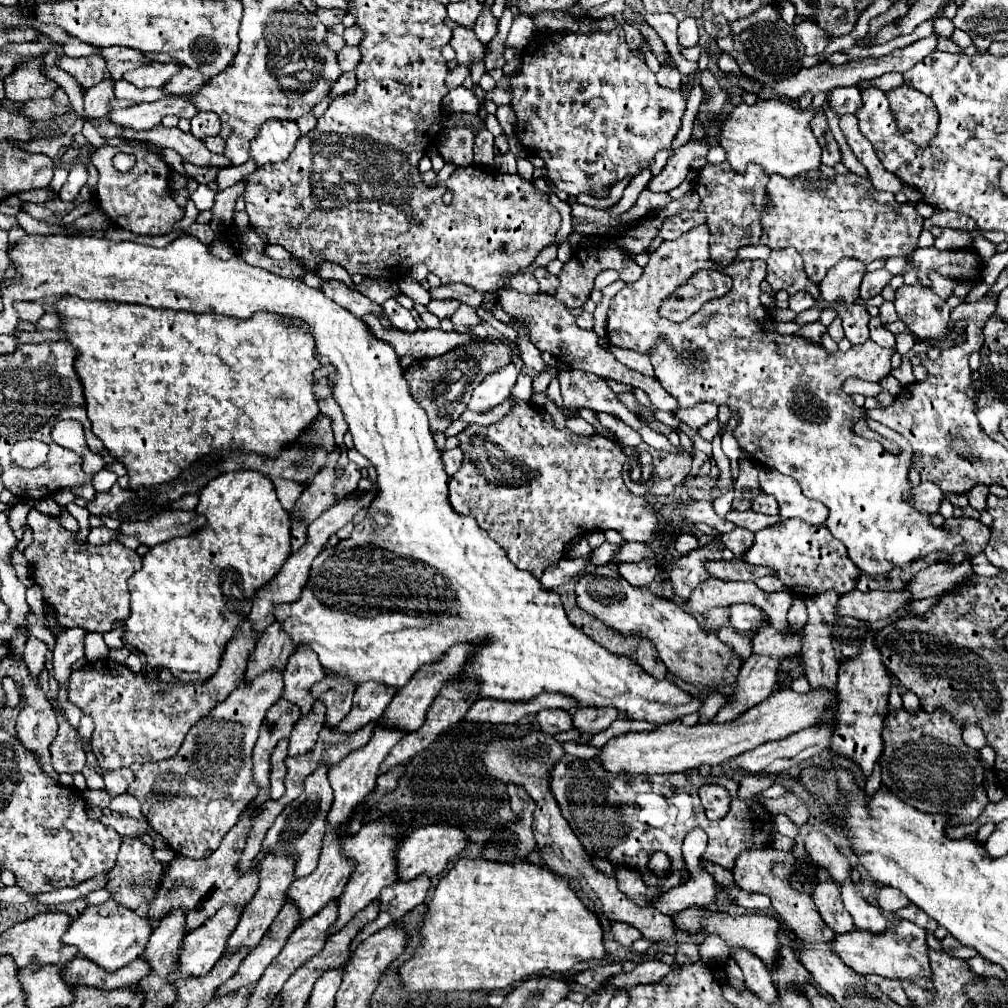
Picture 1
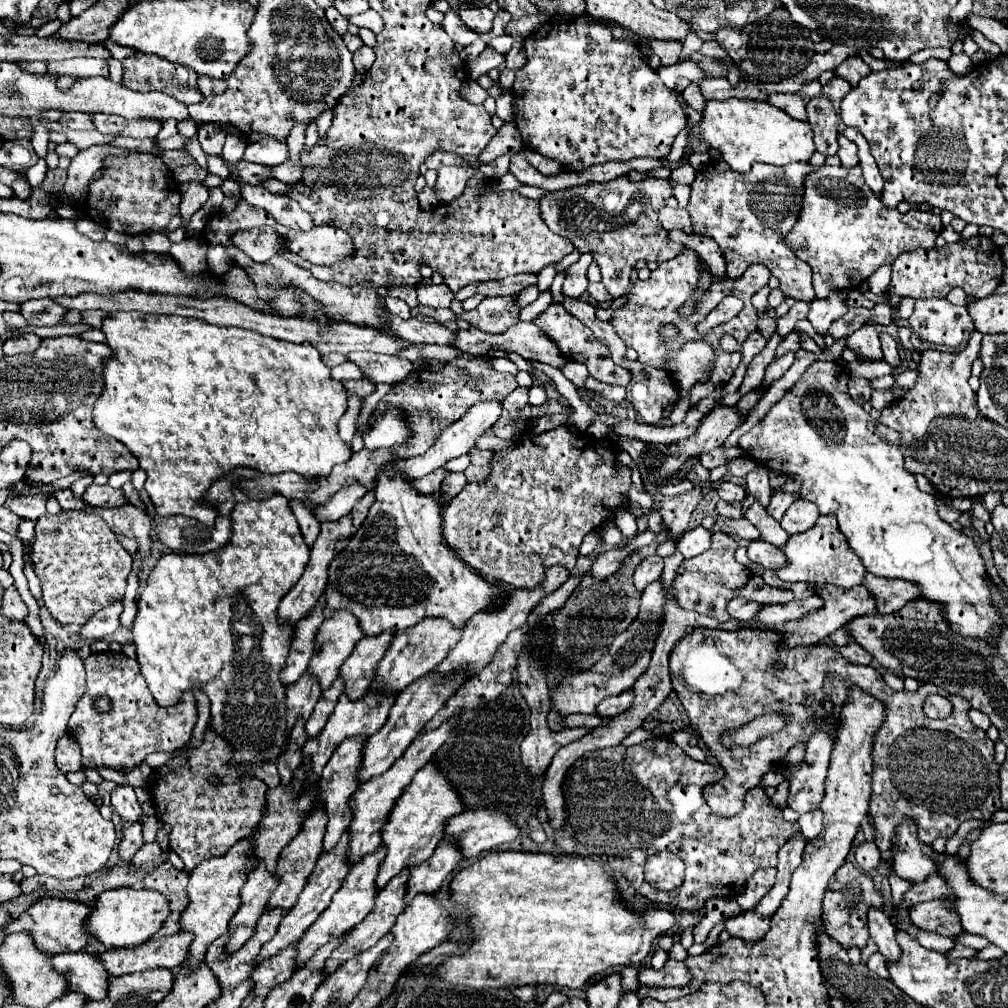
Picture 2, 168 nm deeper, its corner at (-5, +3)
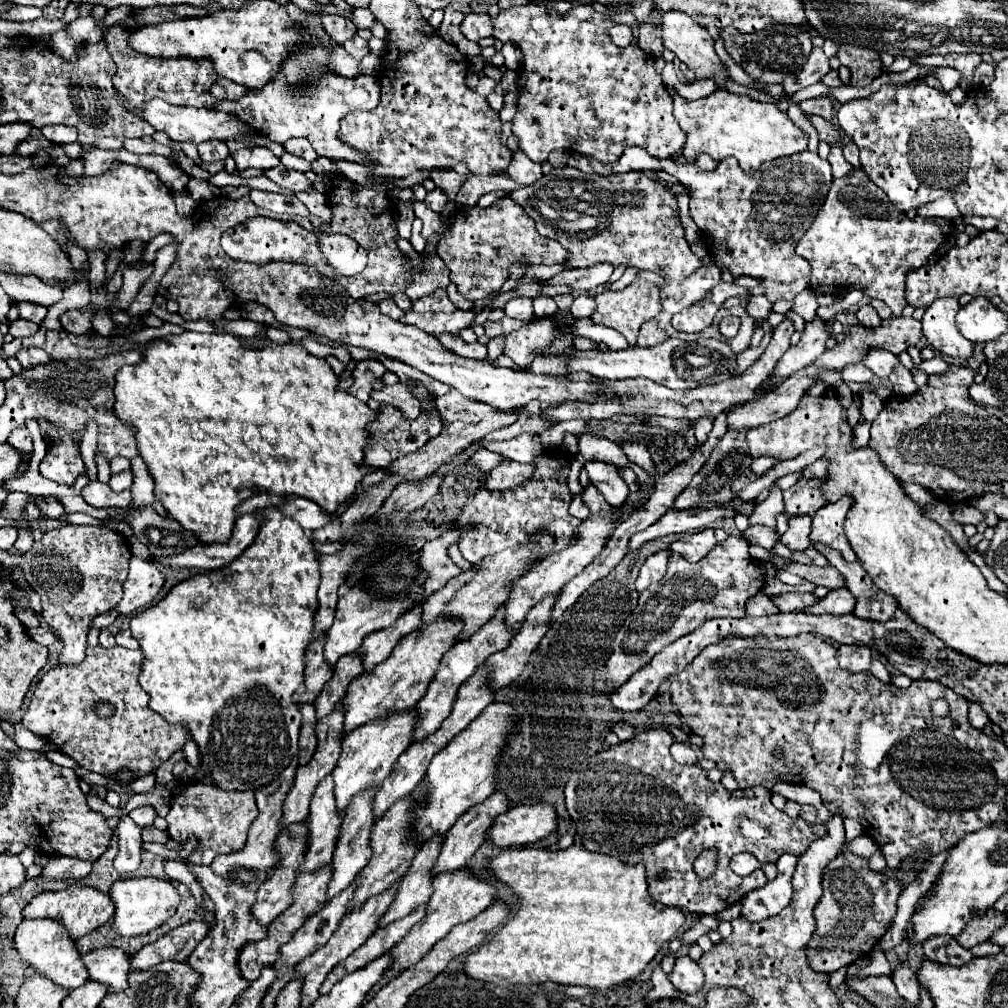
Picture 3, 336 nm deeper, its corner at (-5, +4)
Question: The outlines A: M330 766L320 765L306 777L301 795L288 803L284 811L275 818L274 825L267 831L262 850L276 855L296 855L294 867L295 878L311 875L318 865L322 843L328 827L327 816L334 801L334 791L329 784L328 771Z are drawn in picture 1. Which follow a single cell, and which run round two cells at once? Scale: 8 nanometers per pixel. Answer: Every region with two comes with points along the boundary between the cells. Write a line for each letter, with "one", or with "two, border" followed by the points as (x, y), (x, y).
A: one

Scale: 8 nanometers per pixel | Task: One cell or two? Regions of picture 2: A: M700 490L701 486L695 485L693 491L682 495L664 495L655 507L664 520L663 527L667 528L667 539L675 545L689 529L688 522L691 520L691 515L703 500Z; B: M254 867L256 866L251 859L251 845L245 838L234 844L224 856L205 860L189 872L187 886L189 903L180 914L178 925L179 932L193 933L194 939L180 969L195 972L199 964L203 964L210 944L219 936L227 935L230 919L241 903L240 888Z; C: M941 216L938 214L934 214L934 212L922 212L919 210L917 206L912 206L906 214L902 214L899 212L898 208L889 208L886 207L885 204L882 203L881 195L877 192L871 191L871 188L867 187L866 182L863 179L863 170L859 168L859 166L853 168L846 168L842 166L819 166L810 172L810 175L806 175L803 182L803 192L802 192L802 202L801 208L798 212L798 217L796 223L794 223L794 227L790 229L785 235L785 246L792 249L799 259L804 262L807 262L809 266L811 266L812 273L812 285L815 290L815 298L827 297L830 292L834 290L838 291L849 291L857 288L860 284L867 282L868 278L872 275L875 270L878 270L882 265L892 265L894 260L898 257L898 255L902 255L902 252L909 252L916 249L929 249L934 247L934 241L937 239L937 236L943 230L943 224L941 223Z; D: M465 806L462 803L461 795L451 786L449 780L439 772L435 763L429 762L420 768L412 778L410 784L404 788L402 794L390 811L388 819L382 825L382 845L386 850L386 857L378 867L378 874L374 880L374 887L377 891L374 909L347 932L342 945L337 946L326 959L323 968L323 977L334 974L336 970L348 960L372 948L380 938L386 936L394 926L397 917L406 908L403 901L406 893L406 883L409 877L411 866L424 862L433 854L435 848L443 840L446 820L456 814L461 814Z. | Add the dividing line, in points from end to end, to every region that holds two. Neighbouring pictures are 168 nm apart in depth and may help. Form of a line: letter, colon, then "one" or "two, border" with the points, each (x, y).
A: one
B: one
C: one
D: two, border (408, 869), (405, 868), (397, 873), (377, 891)

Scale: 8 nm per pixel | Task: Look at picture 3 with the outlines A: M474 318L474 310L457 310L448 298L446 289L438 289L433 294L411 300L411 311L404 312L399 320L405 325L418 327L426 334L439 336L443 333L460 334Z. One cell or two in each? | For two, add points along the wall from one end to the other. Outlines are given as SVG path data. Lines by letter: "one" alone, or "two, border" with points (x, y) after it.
A: two, border (457, 310), (451, 312), (411, 311)

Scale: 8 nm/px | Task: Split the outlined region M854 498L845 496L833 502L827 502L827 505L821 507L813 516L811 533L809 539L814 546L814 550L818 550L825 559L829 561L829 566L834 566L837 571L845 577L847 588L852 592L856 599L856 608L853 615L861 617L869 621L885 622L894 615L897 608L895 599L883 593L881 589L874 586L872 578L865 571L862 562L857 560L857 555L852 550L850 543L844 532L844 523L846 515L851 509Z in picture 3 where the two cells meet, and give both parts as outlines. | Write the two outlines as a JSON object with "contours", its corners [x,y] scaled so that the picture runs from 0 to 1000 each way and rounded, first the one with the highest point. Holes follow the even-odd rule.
{"contours":[[[[838,492],[814,503],[807,512],[803,535],[805,540],[816,539],[816,542],[827,544],[839,558],[850,556],[837,528],[839,511],[844,505],[847,494]]],[[[816,539],[807,542],[808,546],[812,546],[822,557],[822,562],[827,562],[838,572],[840,583],[850,596],[846,610],[870,617],[878,617],[885,613],[890,603],[888,594],[867,581],[853,556],[839,558],[835,550],[827,544],[816,542]]]]}

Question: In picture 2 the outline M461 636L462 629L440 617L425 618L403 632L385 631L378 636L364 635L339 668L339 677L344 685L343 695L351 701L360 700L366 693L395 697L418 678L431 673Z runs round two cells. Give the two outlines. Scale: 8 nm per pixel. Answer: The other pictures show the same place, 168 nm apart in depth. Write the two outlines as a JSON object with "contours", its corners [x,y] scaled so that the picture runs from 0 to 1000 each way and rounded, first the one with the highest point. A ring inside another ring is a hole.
{"contours":[[[[437,612],[422,613],[410,623],[392,628],[390,635],[374,659],[368,679],[364,688],[378,690],[394,690],[399,684],[404,683],[409,677],[430,666],[453,639],[458,631],[458,624],[450,622],[444,615]]],[[[382,626],[375,631],[360,631],[336,663],[340,675],[340,689],[348,695],[355,695],[364,688],[374,659],[390,635],[392,628]]]]}

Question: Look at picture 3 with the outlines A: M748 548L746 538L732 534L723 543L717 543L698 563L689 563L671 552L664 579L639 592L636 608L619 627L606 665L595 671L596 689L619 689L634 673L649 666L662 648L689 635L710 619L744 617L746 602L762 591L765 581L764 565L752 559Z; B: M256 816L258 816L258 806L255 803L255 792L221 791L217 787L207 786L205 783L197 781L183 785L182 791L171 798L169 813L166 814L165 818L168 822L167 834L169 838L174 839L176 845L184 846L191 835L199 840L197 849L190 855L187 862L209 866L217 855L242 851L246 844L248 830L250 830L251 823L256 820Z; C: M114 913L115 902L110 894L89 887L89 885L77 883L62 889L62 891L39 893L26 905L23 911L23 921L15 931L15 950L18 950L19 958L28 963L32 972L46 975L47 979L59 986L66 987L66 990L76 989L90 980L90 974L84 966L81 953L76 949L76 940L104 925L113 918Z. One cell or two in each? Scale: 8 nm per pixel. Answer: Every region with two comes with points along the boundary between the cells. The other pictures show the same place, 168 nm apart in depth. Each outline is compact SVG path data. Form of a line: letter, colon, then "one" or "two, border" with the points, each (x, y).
A: one
B: one
C: two, border (23, 918), (55, 918), (62, 923), (62, 926), (75, 940)

